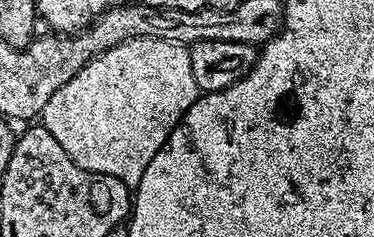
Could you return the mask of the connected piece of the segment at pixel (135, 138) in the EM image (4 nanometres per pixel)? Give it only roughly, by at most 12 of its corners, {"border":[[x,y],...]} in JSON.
{"border":[[185,45],[95,56],[42,126],[135,190],[201,90]]}

